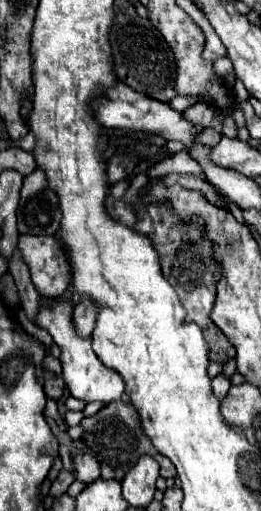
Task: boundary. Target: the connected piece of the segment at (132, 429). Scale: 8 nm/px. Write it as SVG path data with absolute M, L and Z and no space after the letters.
M115 400L111 404L107 404L103 410L99 410L95 416L89 416L81 422L85 426L85 440L89 446L93 446L97 450L97 456L101 458L101 478L109 480L123 480L125 472L139 460L139 456L143 454L151 454L159 466L161 466L161 476L163 478L171 478L175 476L175 468L169 462L169 458L165 458L163 454L159 454L155 450L155 446L151 444L151 440L143 434L141 422L139 422L139 414L135 410L133 404L123 402L123 400Z

